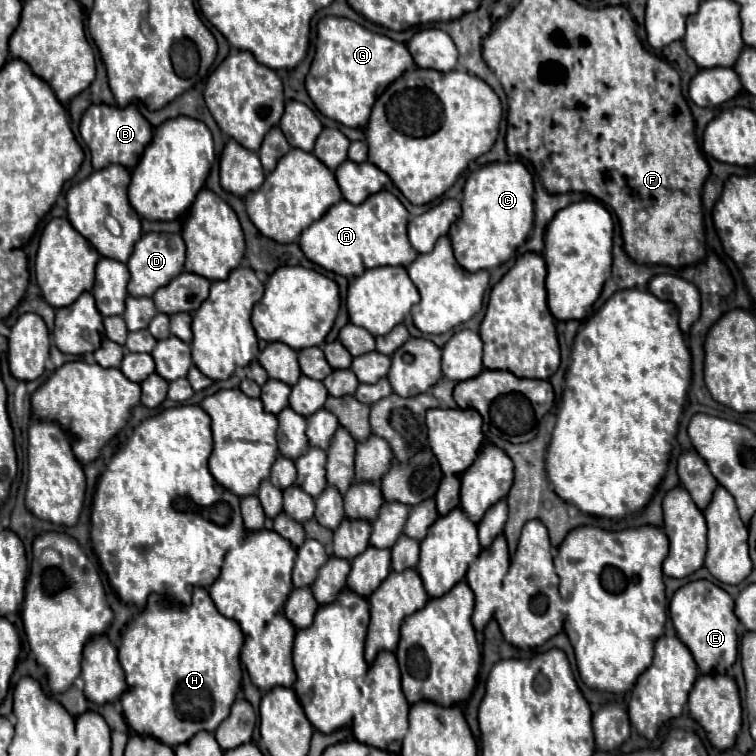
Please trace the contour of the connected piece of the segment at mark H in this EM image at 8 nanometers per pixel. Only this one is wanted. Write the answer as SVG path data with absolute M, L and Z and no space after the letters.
M197 586L189 606L171 604L153 594L139 616L127 624L119 648L119 662L127 682L127 690L121 694L121 706L129 728L137 734L149 734L169 746L183 744L201 730L213 732L227 718L241 686L239 650L243 642L245 636L241 626L217 612L207 588Z

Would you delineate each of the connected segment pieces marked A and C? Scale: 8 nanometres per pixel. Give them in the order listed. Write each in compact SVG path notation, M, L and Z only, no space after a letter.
M381 190L379 194L371 194L371 198L359 206L347 200L331 206L323 218L301 232L299 246L303 254L323 270L347 278L359 276L363 270L375 266L409 266L417 258L417 252L409 244L407 222L409 212L401 200L387 190Z
M491 162L469 174L463 188L463 214L449 230L457 262L469 270L487 270L511 258L533 228L533 176L521 162Z

